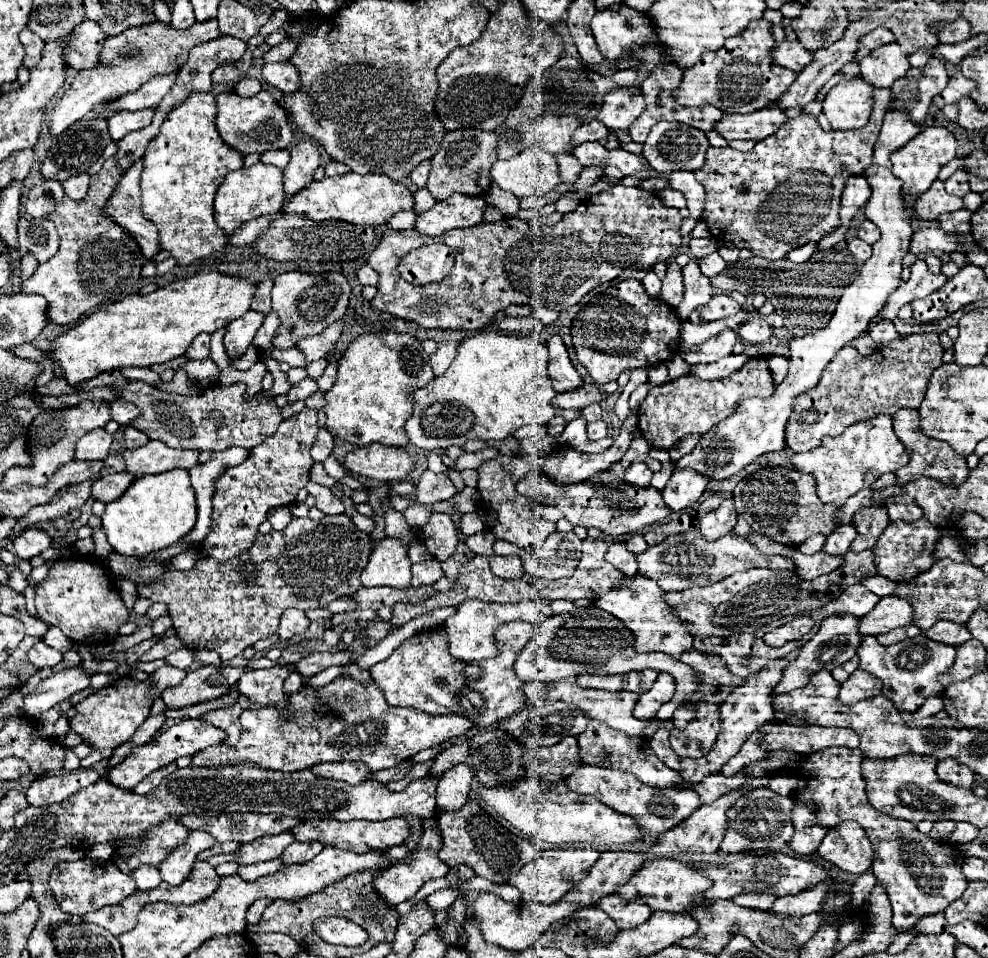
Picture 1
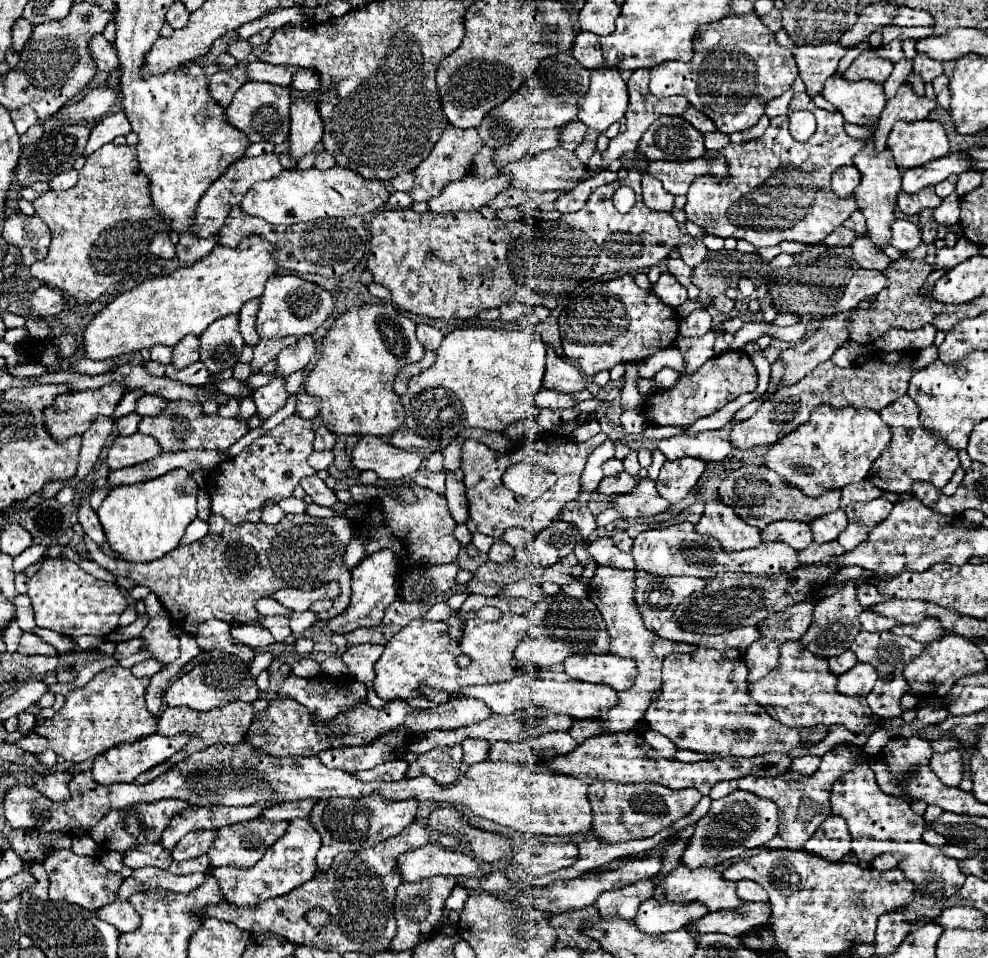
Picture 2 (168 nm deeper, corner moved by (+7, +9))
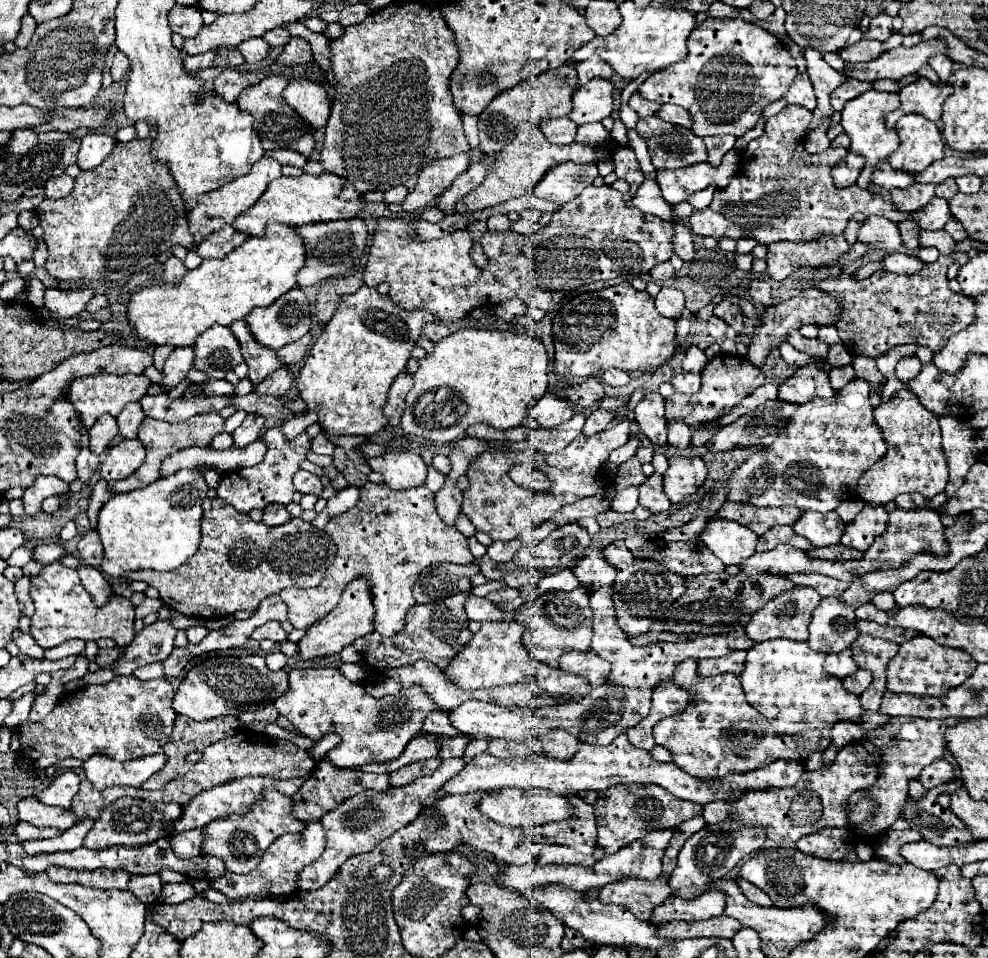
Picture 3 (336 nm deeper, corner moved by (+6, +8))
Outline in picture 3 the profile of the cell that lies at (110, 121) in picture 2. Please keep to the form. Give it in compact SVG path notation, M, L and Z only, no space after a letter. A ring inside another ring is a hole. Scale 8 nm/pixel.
M102 133L84 135L82 143L80 143L80 153L78 153L76 165L82 171L92 171L106 159L106 155L114 149L114 145L116 145L114 137L108 137Z

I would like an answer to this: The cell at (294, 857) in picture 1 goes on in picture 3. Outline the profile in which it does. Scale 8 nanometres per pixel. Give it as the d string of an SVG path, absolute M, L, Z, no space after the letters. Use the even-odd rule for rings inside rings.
M320 821L306 823L304 831L300 833L286 833L278 837L268 851L264 851L258 867L252 873L238 875L238 873L226 873L224 877L218 877L212 881L212 887L222 891L230 899L240 899L240 897L288 897L296 891L296 881L298 881L298 871L306 865L310 865L314 859L318 859L324 851L324 829Z

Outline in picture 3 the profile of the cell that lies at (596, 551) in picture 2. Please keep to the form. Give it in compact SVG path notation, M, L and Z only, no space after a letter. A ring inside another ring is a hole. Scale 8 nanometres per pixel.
M600 549L590 551L586 557L582 557L580 563L572 569L572 573L580 581L580 585L590 593L598 587L612 585L616 579L616 569L606 563Z

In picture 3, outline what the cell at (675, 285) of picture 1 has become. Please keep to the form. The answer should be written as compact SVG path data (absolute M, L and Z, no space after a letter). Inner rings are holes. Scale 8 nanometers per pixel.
M662 287L656 295L656 309L662 317L678 319L684 309L684 295L674 287Z

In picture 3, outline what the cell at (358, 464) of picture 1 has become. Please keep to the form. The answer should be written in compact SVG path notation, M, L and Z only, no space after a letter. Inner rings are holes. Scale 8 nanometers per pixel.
M388 451L384 457L370 459L368 465L372 471L382 473L386 485L396 491L406 491L426 483L426 463L412 451Z

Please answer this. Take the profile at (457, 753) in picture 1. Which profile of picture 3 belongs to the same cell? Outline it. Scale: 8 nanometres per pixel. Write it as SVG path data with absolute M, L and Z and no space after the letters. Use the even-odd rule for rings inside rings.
M430 758L418 761L418 763L410 763L410 765L406 765L406 767L398 769L398 771L394 771L394 773L390 773L390 785L392 785L392 787L404 787L404 785L412 783L414 779L432 773L440 764L441 760L438 758Z

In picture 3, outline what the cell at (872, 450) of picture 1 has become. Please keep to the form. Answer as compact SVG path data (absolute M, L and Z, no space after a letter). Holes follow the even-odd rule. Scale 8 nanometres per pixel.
M864 379L850 381L838 391L836 399L814 397L798 405L782 435L732 471L726 481L726 501L752 507L794 505L802 511L826 513L846 499L854 499L862 473L886 453L872 411Z

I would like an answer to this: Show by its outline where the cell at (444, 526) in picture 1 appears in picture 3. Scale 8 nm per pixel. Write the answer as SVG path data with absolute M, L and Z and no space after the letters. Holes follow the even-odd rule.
M366 483L360 487L360 501L346 513L332 517L324 531L336 543L336 557L326 569L318 587L298 589L290 587L280 591L282 601L288 605L288 619L296 629L314 625L318 617L328 613L342 595L342 589L356 577L370 581L374 603L374 631L382 637L396 635L404 627L404 617L414 607L412 587L420 571L434 561L468 565L474 561L466 537L446 523L436 513L434 495L426 487L408 491L392 491L390 487Z

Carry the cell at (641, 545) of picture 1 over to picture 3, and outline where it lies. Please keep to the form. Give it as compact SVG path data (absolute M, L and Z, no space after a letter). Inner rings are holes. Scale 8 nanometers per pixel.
M616 541L616 543L608 545L608 547L604 549L604 559L606 559L612 567L618 567L620 563L632 563L632 561L636 561L636 559L632 557L632 553L626 549L624 541Z

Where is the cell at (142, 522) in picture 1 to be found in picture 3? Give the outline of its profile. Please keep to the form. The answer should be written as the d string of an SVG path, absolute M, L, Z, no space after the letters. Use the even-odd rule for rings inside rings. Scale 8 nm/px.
M186 469L170 475L170 479L158 479L144 489L114 495L98 517L96 531L104 547L100 569L110 577L124 577L140 569L174 571L180 567L198 551L202 501L206 493L208 485L204 475Z

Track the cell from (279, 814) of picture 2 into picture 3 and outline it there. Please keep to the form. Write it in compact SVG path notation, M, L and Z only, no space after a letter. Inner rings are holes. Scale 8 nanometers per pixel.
M320 761L314 775L302 785L302 789L294 795L294 815L300 821L320 821L320 817L328 811L332 811L338 803L362 793L362 791L386 791L390 789L388 775L374 775L374 773L364 773L364 771L352 771L352 769L338 769L326 761Z

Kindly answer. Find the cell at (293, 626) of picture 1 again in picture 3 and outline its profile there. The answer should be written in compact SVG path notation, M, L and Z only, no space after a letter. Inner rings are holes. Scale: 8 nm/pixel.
M268 621L266 625L258 627L258 629L252 633L252 639L256 639L256 641L270 639L270 641L278 643L278 641L284 641L284 639L286 639L286 633L284 633L284 629L280 627L278 621Z

